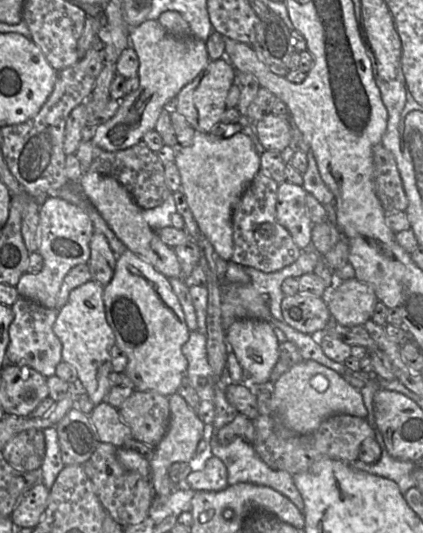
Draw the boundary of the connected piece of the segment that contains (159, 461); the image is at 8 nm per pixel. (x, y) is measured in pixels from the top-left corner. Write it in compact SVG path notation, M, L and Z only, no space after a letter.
M178 393L169 397L170 421L169 427L154 448L153 456L149 459L150 481L154 488L154 495L169 497L174 490L169 475L169 468L176 462L189 462L197 454L197 447L204 436L205 424L197 413L188 405L186 400Z

